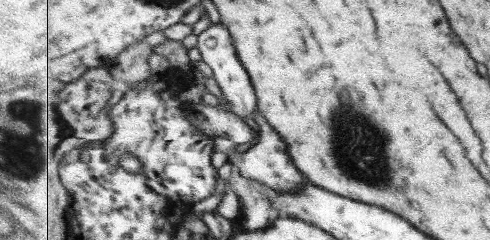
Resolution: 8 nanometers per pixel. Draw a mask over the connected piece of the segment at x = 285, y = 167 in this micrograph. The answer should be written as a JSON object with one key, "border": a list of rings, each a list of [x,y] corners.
{"border":[[[257,107],[252,118],[259,126],[260,141],[257,145],[253,145],[243,153],[237,153],[237,146],[231,140],[222,137],[213,137],[215,147],[213,151],[222,152],[226,155],[227,160],[233,168],[239,170],[239,174],[247,179],[259,180],[265,185],[273,188],[273,190],[286,191],[286,193],[296,193],[304,187],[303,173],[293,162],[291,154],[289,154],[289,146],[284,138],[267,122],[267,119],[262,115],[261,110]]]}

